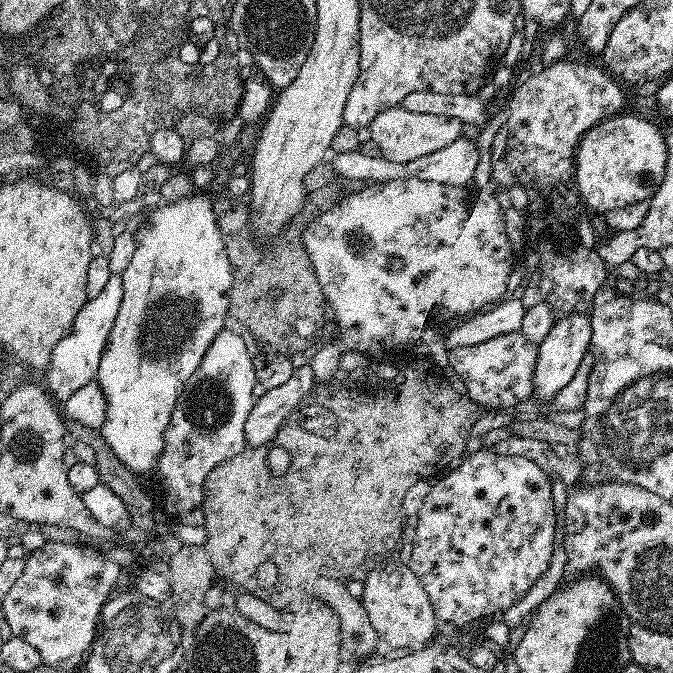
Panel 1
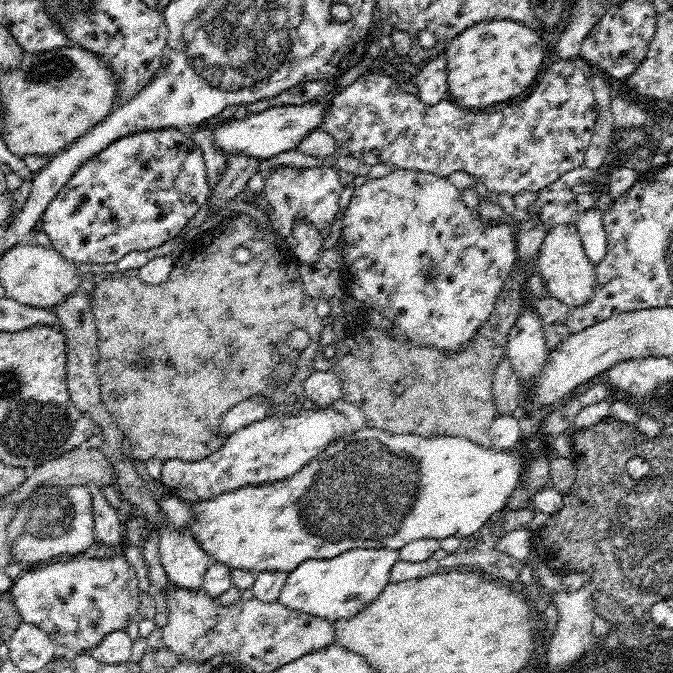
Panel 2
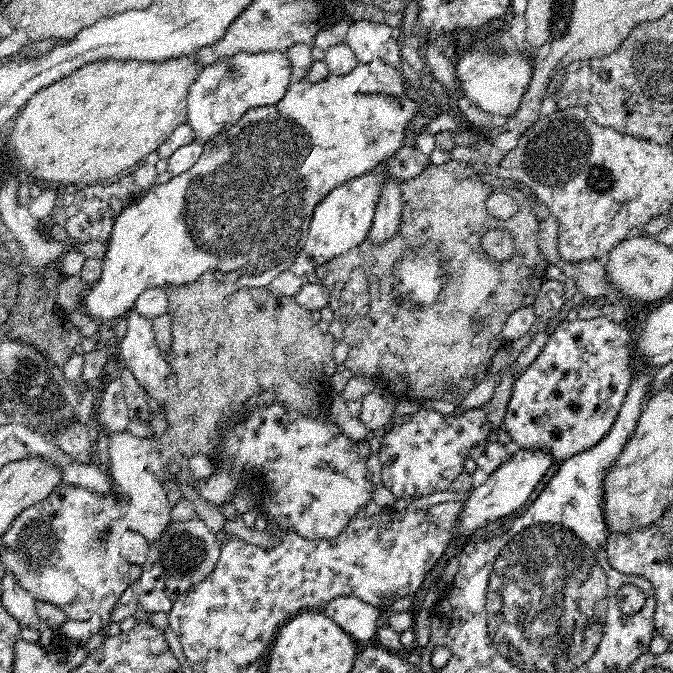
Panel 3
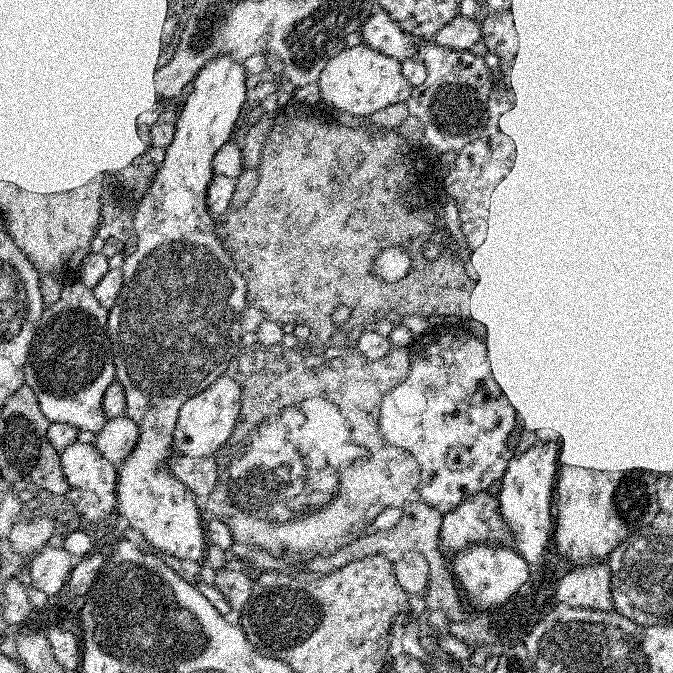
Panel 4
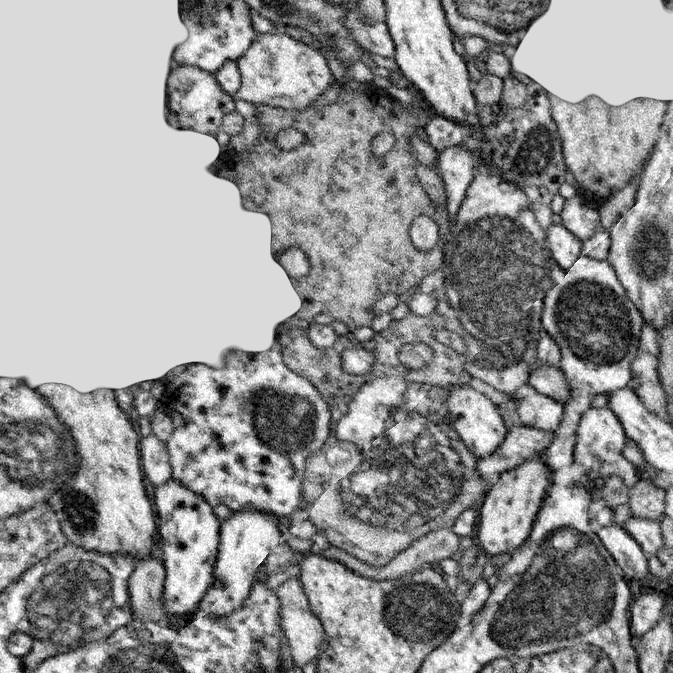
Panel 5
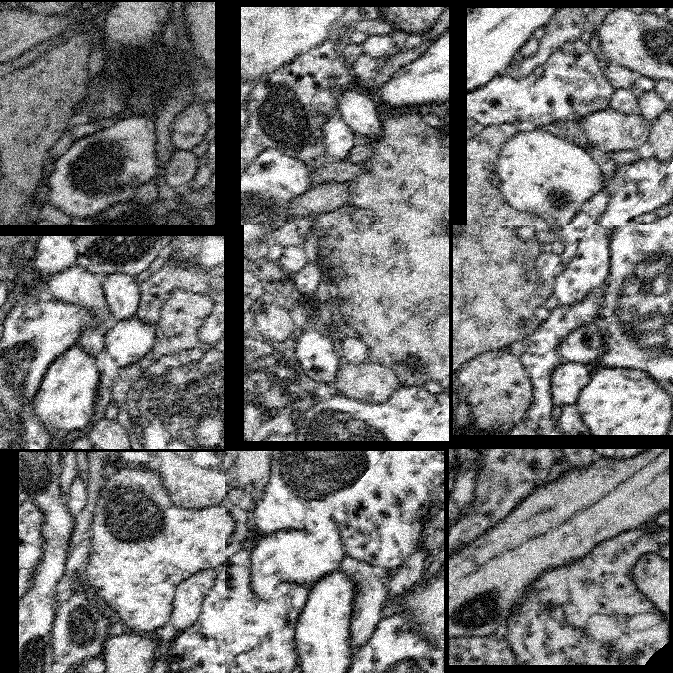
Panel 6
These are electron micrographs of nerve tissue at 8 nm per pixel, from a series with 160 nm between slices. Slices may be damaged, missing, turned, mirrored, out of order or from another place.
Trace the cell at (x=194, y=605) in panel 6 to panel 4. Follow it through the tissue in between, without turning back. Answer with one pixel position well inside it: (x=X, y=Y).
(x=413, y=570)

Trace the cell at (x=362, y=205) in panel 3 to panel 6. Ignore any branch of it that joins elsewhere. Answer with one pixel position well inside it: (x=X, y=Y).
(x=129, y=342)

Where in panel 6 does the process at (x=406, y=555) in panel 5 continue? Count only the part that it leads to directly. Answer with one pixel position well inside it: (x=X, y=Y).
(x=111, y=438)

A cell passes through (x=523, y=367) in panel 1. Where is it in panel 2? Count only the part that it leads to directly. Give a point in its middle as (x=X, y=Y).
(x=305, y=241)

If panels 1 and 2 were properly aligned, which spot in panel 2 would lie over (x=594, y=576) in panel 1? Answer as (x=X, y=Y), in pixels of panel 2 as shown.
(x=84, y=81)

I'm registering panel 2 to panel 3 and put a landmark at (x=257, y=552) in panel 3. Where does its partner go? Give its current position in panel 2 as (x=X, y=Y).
(x=485, y=184)

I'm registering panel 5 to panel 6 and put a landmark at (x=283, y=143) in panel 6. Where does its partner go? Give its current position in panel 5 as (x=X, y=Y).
(x=519, y=188)

